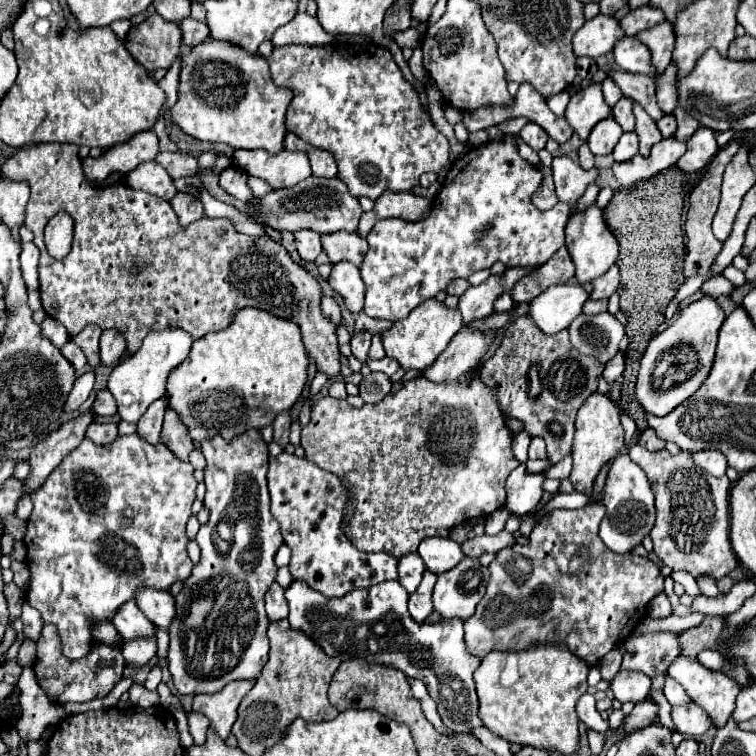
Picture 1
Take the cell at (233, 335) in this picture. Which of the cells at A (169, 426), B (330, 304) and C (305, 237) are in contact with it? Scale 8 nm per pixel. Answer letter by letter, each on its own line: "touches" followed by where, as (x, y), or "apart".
A: touches (184, 425)
B: apart
C: apart

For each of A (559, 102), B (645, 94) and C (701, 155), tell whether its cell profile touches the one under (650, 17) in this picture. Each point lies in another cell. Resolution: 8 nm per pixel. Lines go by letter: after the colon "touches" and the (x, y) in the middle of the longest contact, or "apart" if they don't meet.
A: apart
B: apart
C: apart

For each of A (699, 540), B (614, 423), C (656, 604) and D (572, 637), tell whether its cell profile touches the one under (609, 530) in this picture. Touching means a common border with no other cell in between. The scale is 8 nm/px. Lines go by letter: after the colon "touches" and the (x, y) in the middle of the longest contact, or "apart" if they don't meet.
A: touches (650, 488)
B: touches (614, 457)
C: apart
D: touches (600, 535)

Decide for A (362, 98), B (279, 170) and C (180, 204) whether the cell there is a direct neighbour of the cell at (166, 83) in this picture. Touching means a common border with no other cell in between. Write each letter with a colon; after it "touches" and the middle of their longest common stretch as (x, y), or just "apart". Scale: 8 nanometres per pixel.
A: apart
B: apart
C: apart

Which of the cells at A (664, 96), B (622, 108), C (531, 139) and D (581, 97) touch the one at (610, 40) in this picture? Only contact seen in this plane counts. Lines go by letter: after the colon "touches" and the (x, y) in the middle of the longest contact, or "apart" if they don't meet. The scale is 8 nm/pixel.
A: apart
B: apart
C: apart
D: apart

